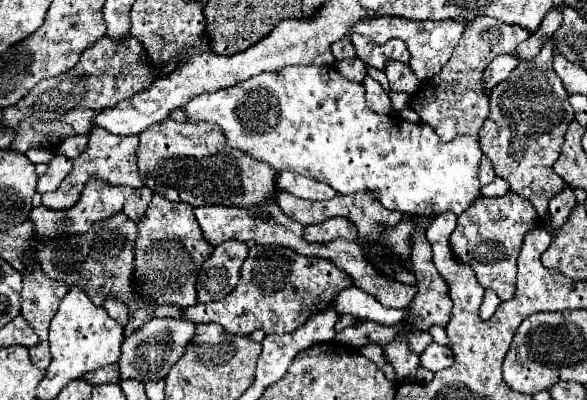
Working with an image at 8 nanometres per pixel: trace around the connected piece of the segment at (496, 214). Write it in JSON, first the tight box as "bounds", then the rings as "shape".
{"bounds":[450,193,536,301],"shape":[[[506,193],[504,197],[478,197],[466,213],[458,217],[456,229],[450,237],[450,245],[456,253],[456,257],[462,257],[470,267],[474,269],[478,281],[482,287],[496,291],[496,295],[506,301],[514,295],[514,283],[516,283],[516,259],[520,253],[522,239],[526,231],[530,231],[536,225],[536,211],[532,203],[526,197],[520,197],[516,193]]]}

